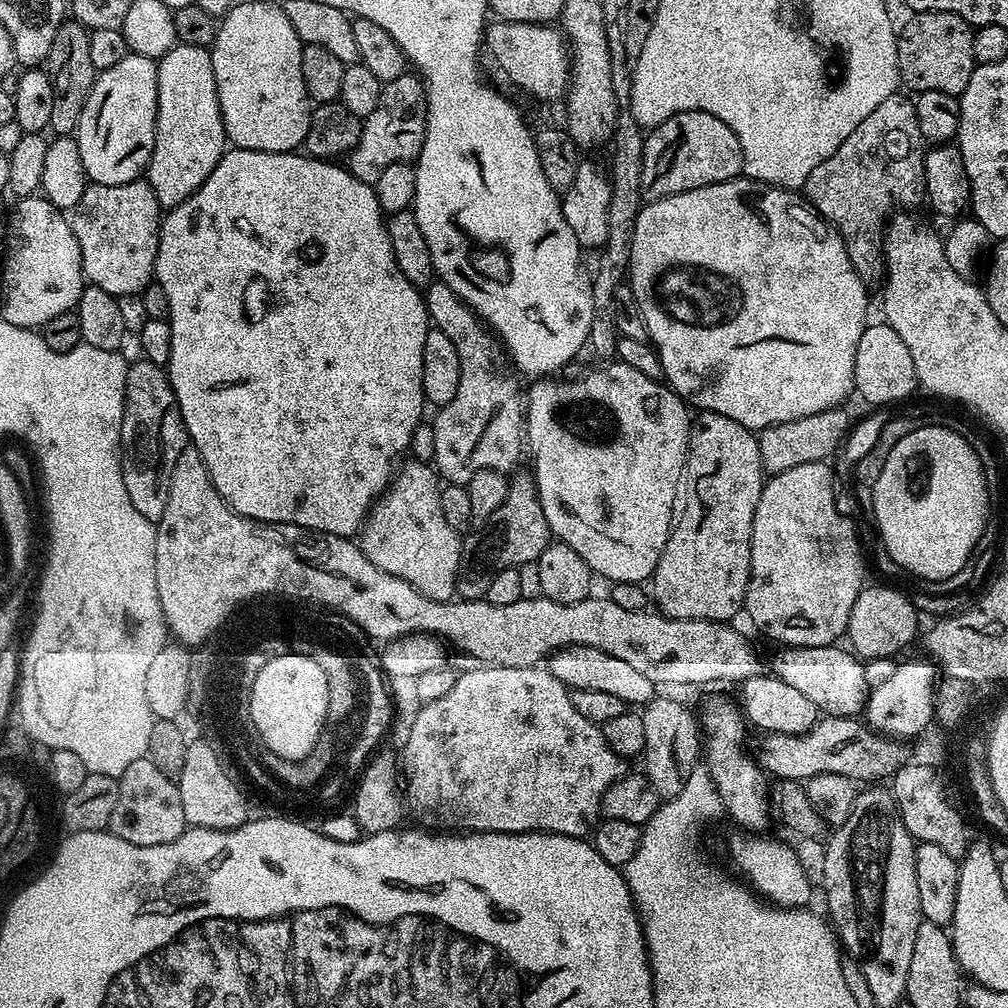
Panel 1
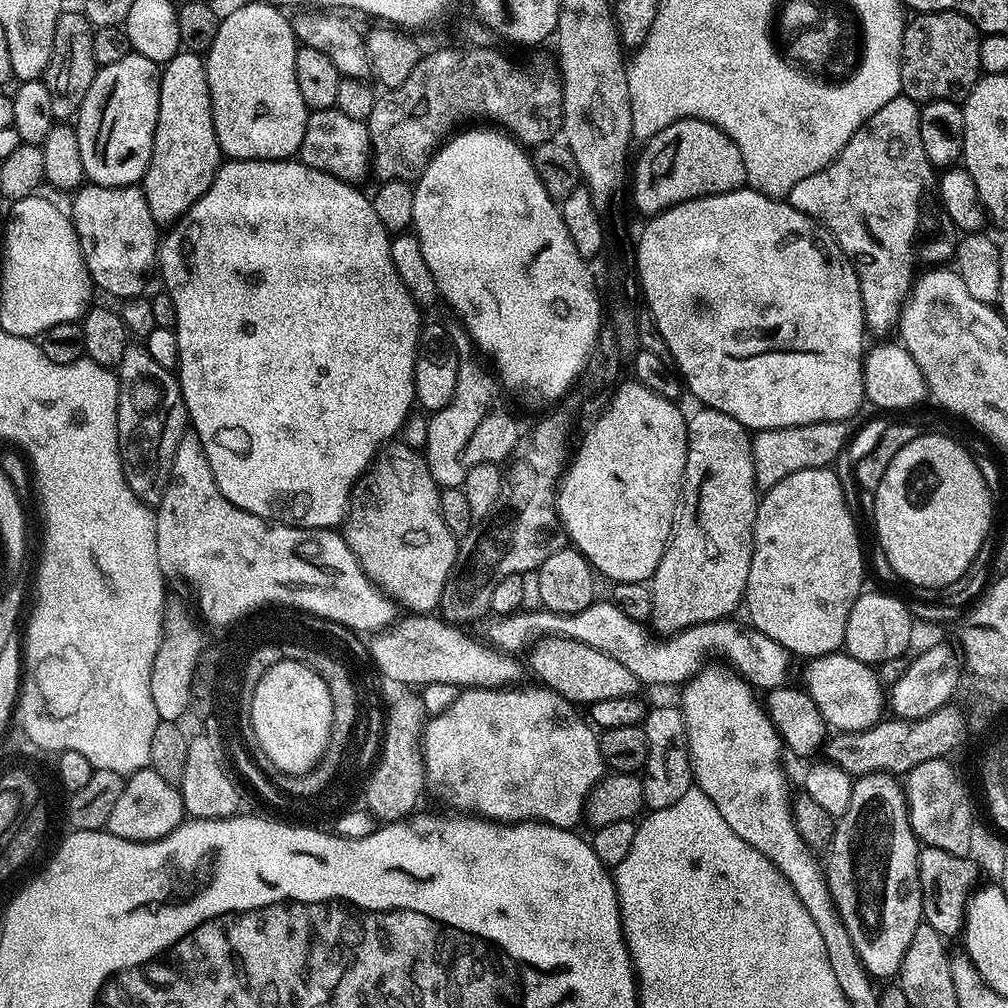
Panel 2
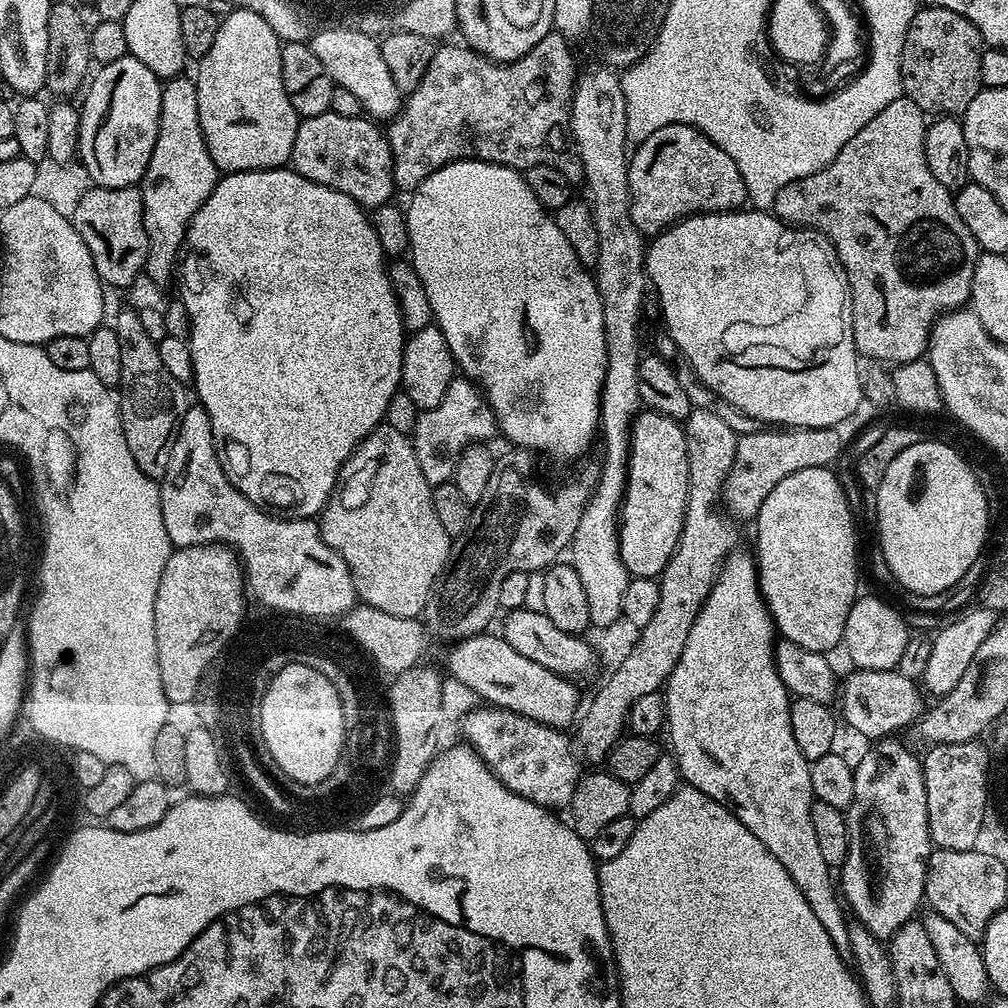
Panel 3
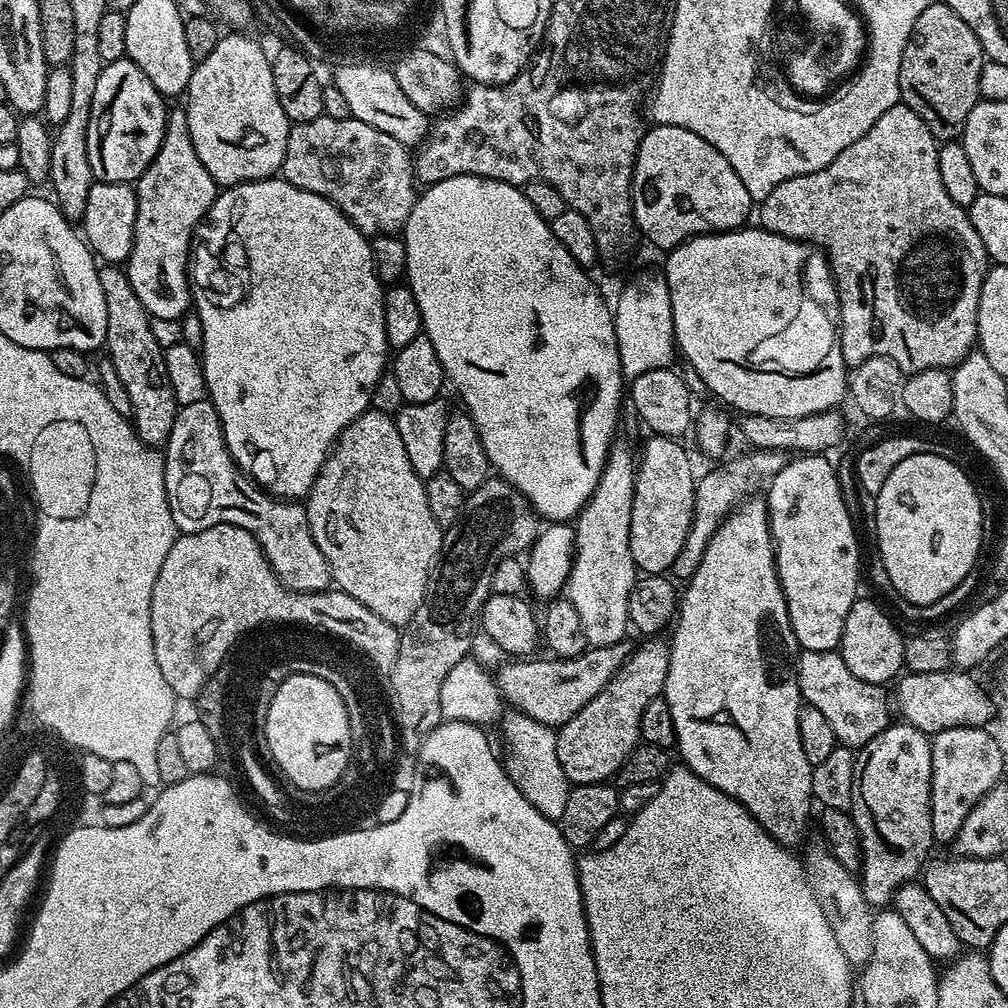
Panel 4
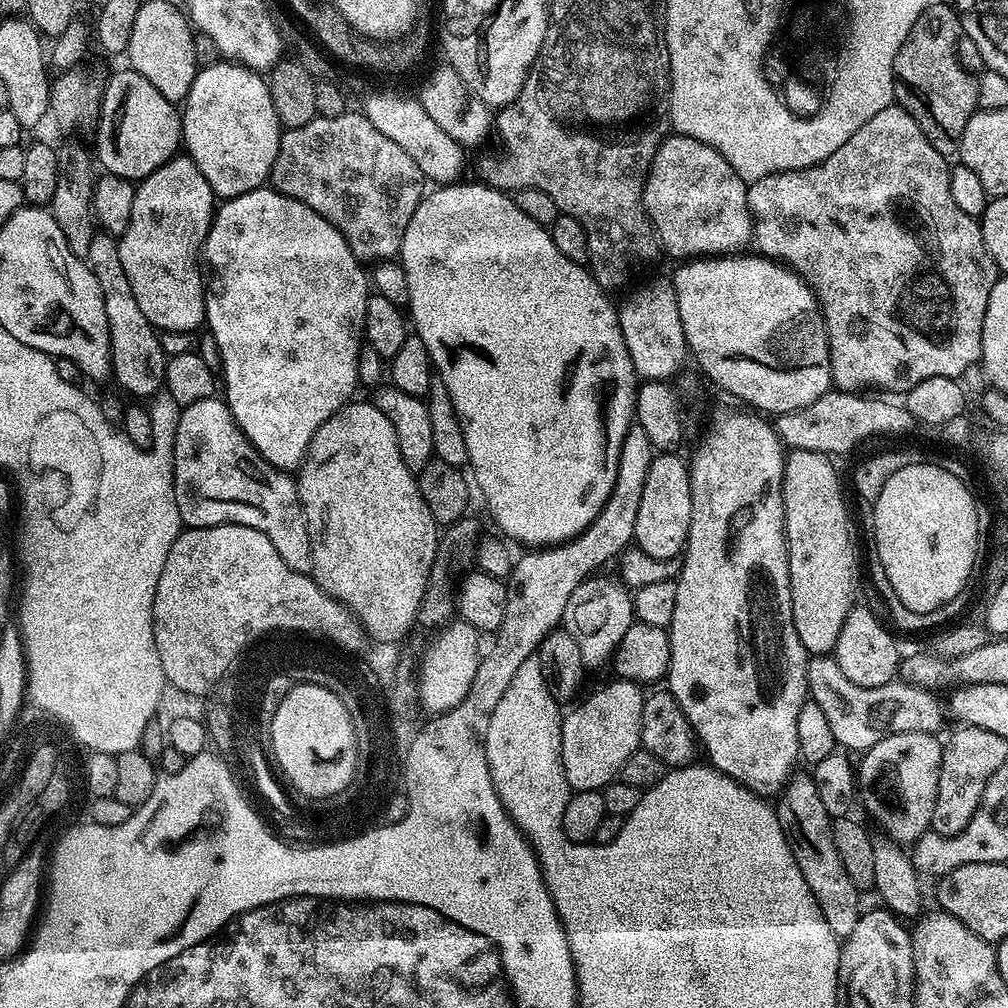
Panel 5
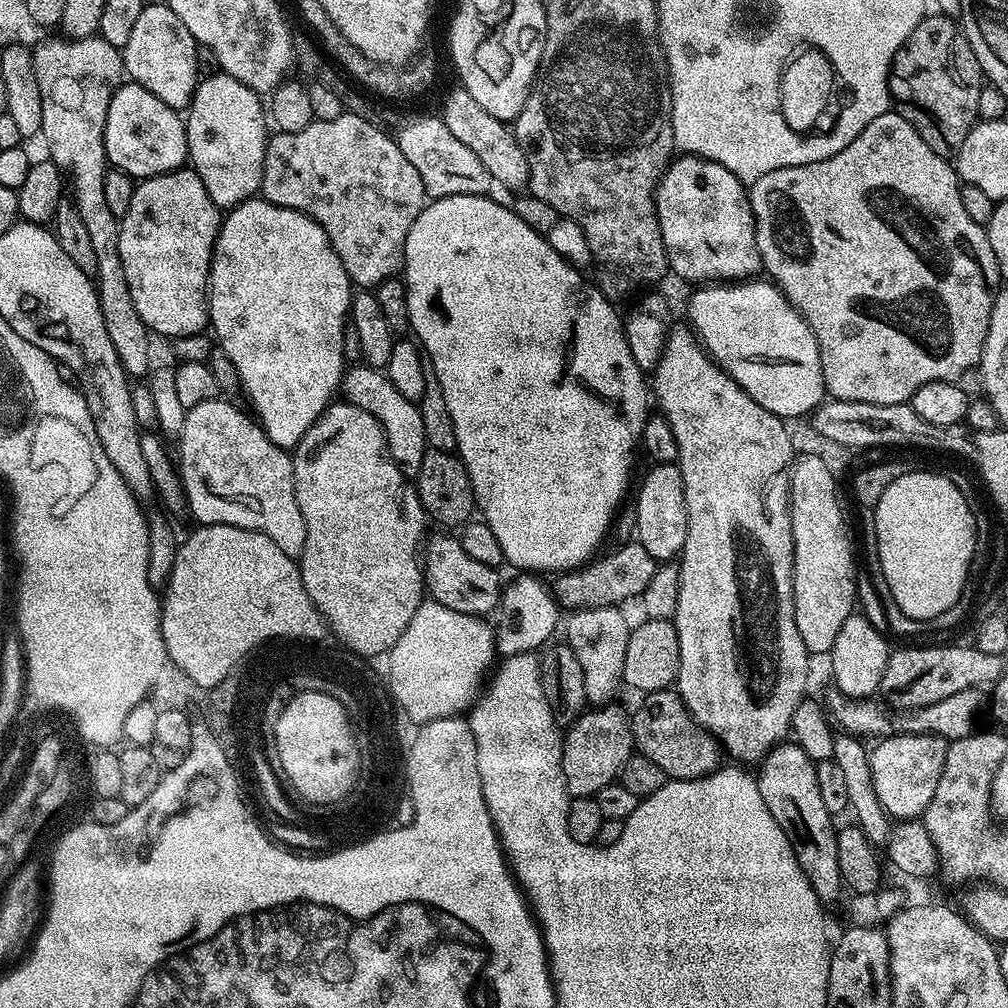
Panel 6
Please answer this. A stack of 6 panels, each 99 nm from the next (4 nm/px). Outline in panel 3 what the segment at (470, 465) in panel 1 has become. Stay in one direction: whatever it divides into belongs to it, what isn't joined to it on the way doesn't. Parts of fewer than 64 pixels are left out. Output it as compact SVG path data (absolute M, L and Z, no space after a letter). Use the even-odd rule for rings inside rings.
M467 378L454 379L450 382L446 398L442 398L442 402L438 402L436 408L423 409L410 433L414 458L418 458L418 470L422 470L428 484L435 486L449 483L455 477L456 463L461 454L472 444L491 441L491 436L495 437L497 432L496 415L493 414L492 407L488 404L488 399L484 396L484 393Z

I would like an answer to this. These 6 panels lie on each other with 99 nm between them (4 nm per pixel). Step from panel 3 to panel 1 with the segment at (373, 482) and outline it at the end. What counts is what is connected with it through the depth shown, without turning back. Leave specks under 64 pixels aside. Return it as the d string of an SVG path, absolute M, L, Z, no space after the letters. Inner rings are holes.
M413 458L391 477L390 487L373 503L358 536L360 549L386 574L402 578L415 592L431 600L456 596L462 536L442 515L441 477L431 463Z

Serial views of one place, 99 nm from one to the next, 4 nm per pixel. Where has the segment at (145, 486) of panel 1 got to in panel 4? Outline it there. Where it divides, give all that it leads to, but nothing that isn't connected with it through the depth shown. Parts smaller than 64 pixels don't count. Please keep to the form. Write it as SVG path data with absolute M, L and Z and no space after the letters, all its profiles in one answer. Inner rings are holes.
M120 266L101 267L100 281L102 294L106 294L106 356L112 361L114 370L118 370L118 378L122 378L126 394L130 394L130 423L143 444L167 445L178 405L166 374L164 349L154 339L152 321L142 302L138 302L138 294L134 294L130 286L127 271Z

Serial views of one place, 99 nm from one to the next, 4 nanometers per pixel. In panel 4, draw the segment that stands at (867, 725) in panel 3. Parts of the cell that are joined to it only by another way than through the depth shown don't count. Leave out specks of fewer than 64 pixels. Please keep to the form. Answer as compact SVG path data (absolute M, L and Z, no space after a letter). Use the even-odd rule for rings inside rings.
M945 670L934 674L908 672L895 681L894 708L900 711L903 723L917 728L925 734L950 730L954 726L983 728L997 712L997 705L978 681L964 670Z

